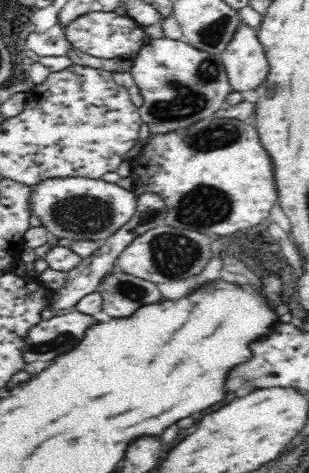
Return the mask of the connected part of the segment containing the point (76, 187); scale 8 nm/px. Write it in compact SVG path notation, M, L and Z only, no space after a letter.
M72 176L70 178L48 178L34 186L32 192L32 214L41 218L48 232L60 239L71 241L96 240L102 242L124 226L137 210L134 190L103 179Z

